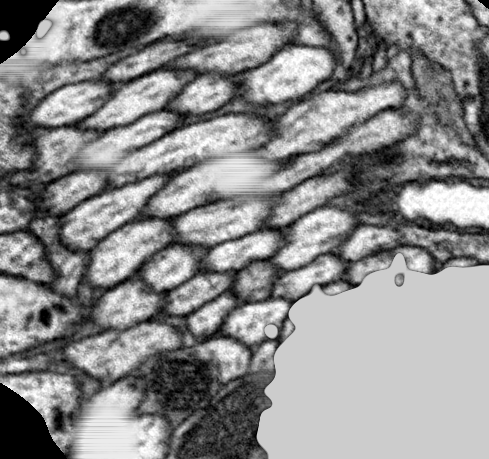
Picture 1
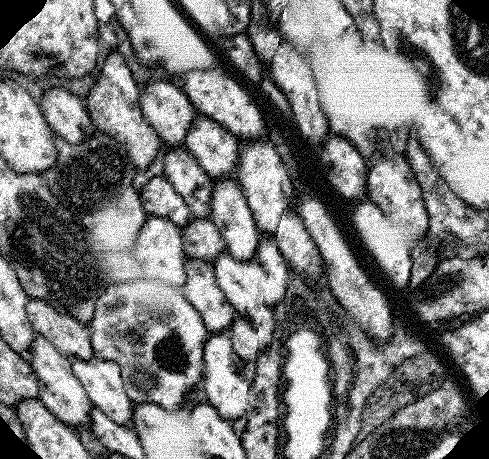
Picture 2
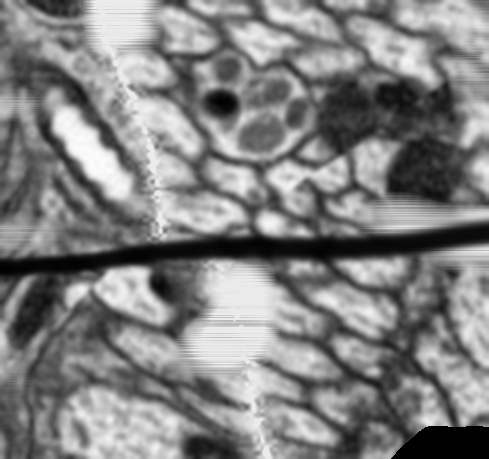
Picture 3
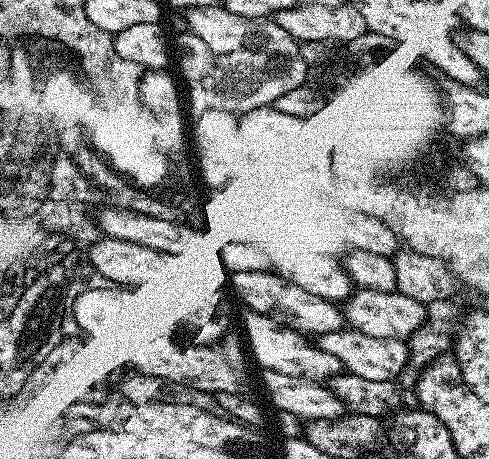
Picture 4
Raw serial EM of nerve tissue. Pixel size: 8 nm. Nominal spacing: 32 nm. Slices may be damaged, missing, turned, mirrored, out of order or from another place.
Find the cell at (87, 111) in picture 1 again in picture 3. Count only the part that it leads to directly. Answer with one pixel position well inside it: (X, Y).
(300, 424)

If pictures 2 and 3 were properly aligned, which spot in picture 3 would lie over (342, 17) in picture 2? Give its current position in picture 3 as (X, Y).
(294, 434)

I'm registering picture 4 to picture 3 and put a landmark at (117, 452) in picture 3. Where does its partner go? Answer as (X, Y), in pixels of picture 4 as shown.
(137, 455)

